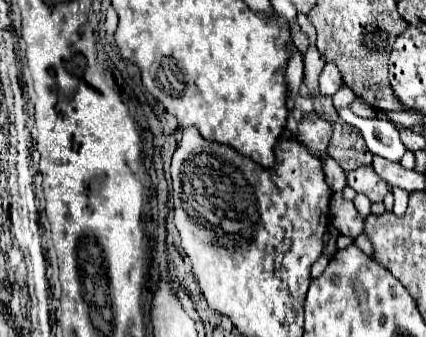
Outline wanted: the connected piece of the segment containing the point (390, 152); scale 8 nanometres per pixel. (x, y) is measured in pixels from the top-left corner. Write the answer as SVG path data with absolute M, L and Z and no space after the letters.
M338 108L336 114L348 122L350 126L358 128L366 140L366 146L376 154L382 156L390 162L400 162L400 158L404 156L404 144L400 142L400 134L398 130L380 118L360 118L356 114L352 114L348 108Z

